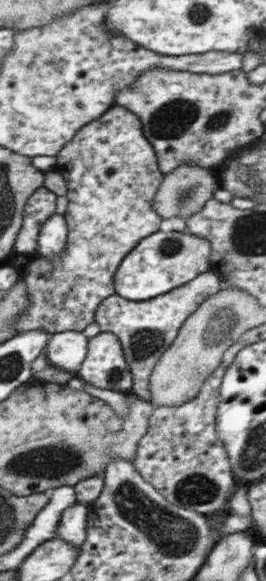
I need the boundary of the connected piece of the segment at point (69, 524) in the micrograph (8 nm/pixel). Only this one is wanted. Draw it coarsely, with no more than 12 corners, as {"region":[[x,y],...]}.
{"region":[[78,502],[62,513],[57,536],[81,547],[91,505]]}

